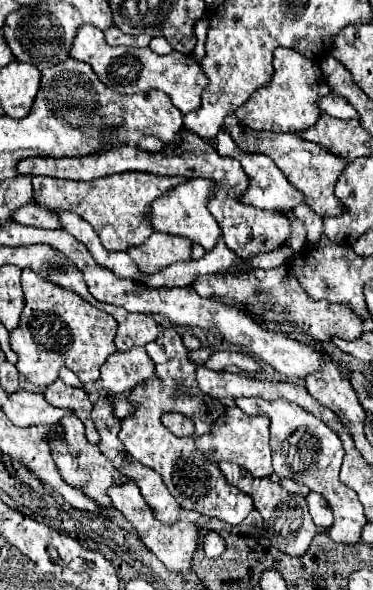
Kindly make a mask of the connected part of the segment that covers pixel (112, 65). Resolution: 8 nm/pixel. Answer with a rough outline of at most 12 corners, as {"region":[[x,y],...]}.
{"region":[[90,24],[70,56],[110,90],[162,90],[182,112],[200,108],[206,74],[192,56],[110,46]]}

